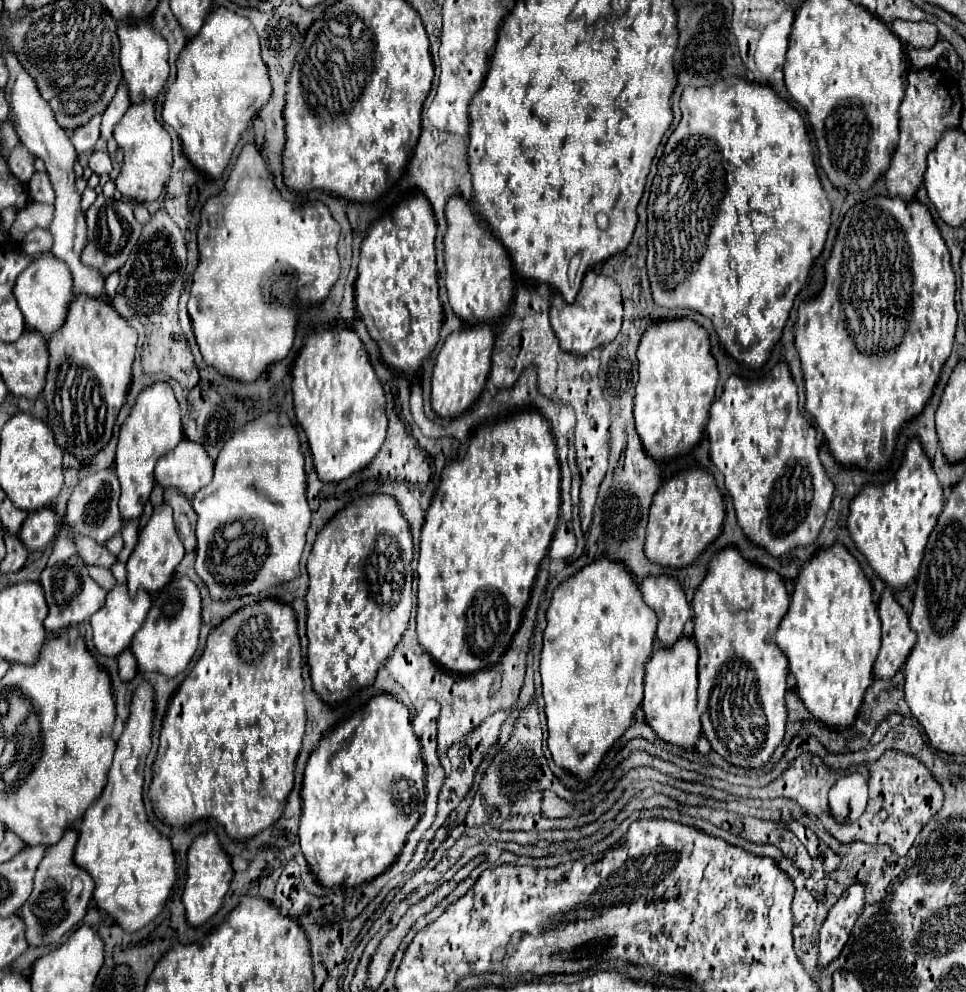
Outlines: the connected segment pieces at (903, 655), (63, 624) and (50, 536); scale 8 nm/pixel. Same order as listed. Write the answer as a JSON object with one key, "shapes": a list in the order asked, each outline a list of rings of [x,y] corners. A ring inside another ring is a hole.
{"shapes":[[[[884,590],[878,614],[882,620],[882,648],[874,662],[874,676],[888,680],[906,662],[916,642],[916,634],[908,624],[908,614],[902,610],[890,590]]],[[[72,556],[68,558],[62,566],[54,566],[54,568],[44,568],[42,572],[44,578],[44,594],[46,594],[46,602],[48,602],[48,616],[44,620],[46,632],[48,634],[56,634],[62,628],[68,628],[72,624],[80,624],[84,620],[88,620],[100,606],[104,606],[106,600],[106,590],[100,588],[88,574],[84,562],[80,560],[80,556]]],[[[42,508],[26,516],[18,538],[28,550],[44,550],[48,542],[52,542],[62,530],[52,508]]]]}

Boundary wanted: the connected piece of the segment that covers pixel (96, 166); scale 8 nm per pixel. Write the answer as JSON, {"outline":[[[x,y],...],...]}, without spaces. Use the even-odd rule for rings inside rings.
{"outline":[[[92,152],[88,158],[88,166],[92,168],[92,172],[100,174],[108,174],[112,172],[112,160],[108,156],[108,152]]]}

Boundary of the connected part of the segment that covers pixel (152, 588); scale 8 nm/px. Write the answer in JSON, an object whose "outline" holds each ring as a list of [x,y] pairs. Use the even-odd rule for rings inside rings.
{"outline":[[[154,486],[152,494],[150,494],[150,502],[154,506],[154,514],[148,520],[148,524],[144,526],[144,530],[140,532],[136,550],[132,552],[132,556],[130,556],[128,564],[126,564],[126,568],[128,568],[128,594],[130,596],[136,596],[136,592],[140,588],[146,590],[148,594],[160,592],[168,584],[168,580],[172,578],[176,566],[180,564],[180,560],[186,554],[184,544],[182,544],[182,540],[176,534],[176,526],[174,526],[174,520],[172,520],[172,508],[168,508],[168,504],[162,504],[162,494],[164,494],[164,488]]]}

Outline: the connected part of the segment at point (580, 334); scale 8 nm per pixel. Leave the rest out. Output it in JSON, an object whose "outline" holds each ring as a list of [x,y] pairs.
{"outline":[[[592,270],[586,272],[582,280],[582,288],[572,304],[566,304],[560,294],[554,296],[552,308],[550,308],[550,322],[552,330],[560,342],[560,348],[564,352],[572,352],[578,356],[588,354],[590,350],[604,346],[614,340],[614,336],[620,332],[622,326],[622,296],[620,286],[602,274],[596,274]]]}

